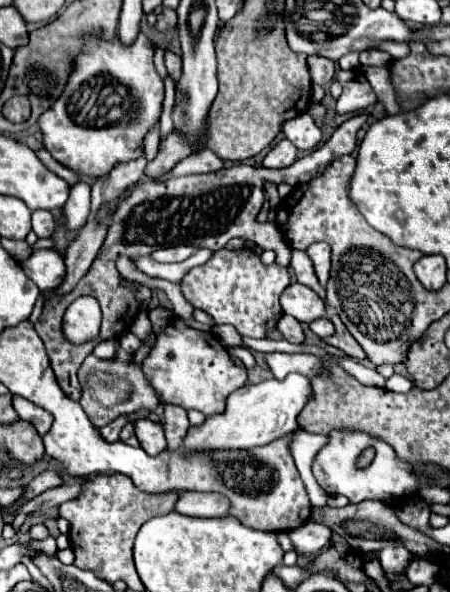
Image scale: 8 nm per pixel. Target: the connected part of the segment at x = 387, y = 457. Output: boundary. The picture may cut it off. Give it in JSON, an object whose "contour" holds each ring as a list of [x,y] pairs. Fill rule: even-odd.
{"contour":[[[333,430],[329,436],[329,444],[319,450],[319,454],[313,460],[313,476],[319,482],[319,486],[327,494],[343,494],[353,504],[361,500],[383,500],[387,496],[393,496],[395,500],[403,500],[409,496],[411,490],[417,490],[417,476],[411,466],[405,462],[399,462],[395,458],[395,452],[389,444],[369,438],[365,432],[339,432]],[[365,448],[375,448],[375,458],[367,468],[359,468],[357,460]]]}

